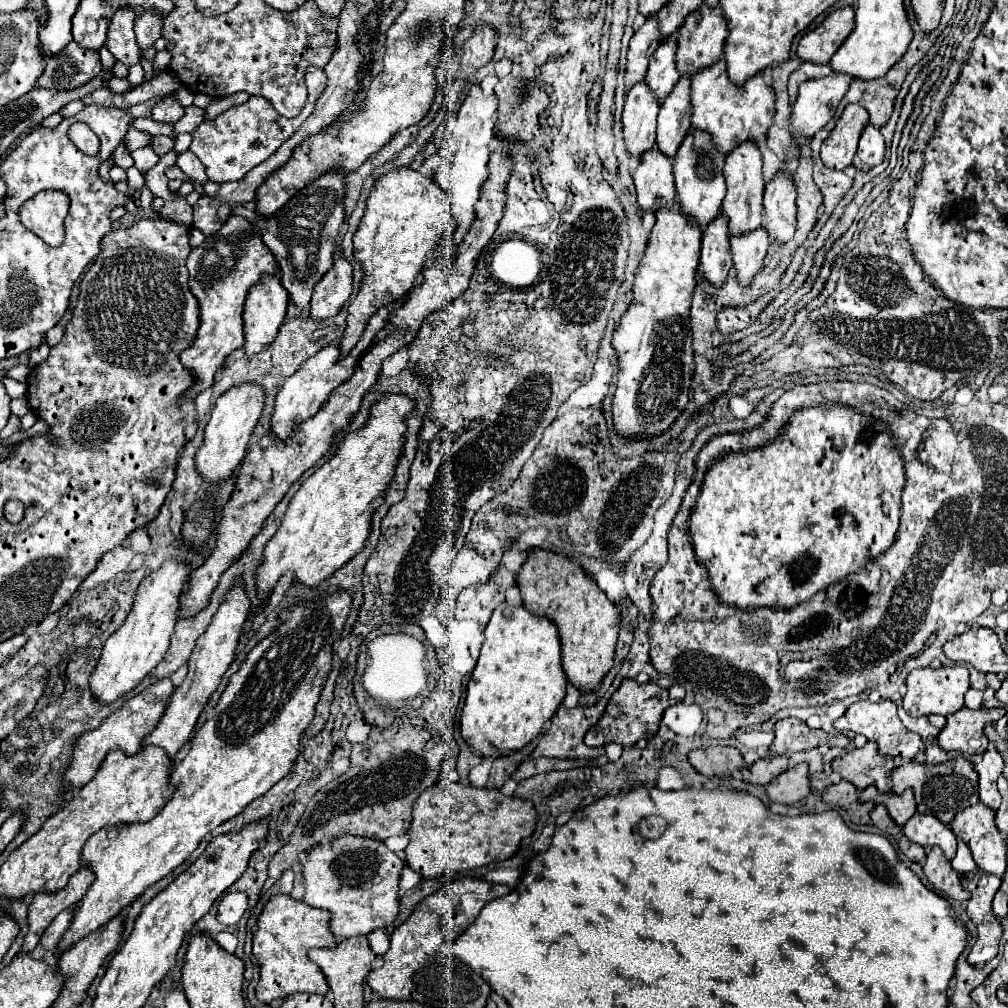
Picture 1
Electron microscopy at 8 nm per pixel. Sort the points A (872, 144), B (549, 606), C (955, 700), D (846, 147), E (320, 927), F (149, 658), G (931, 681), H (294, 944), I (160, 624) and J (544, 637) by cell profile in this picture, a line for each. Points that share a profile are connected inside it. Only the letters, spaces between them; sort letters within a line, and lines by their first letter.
A
B
C G
D
E H
F I
J

